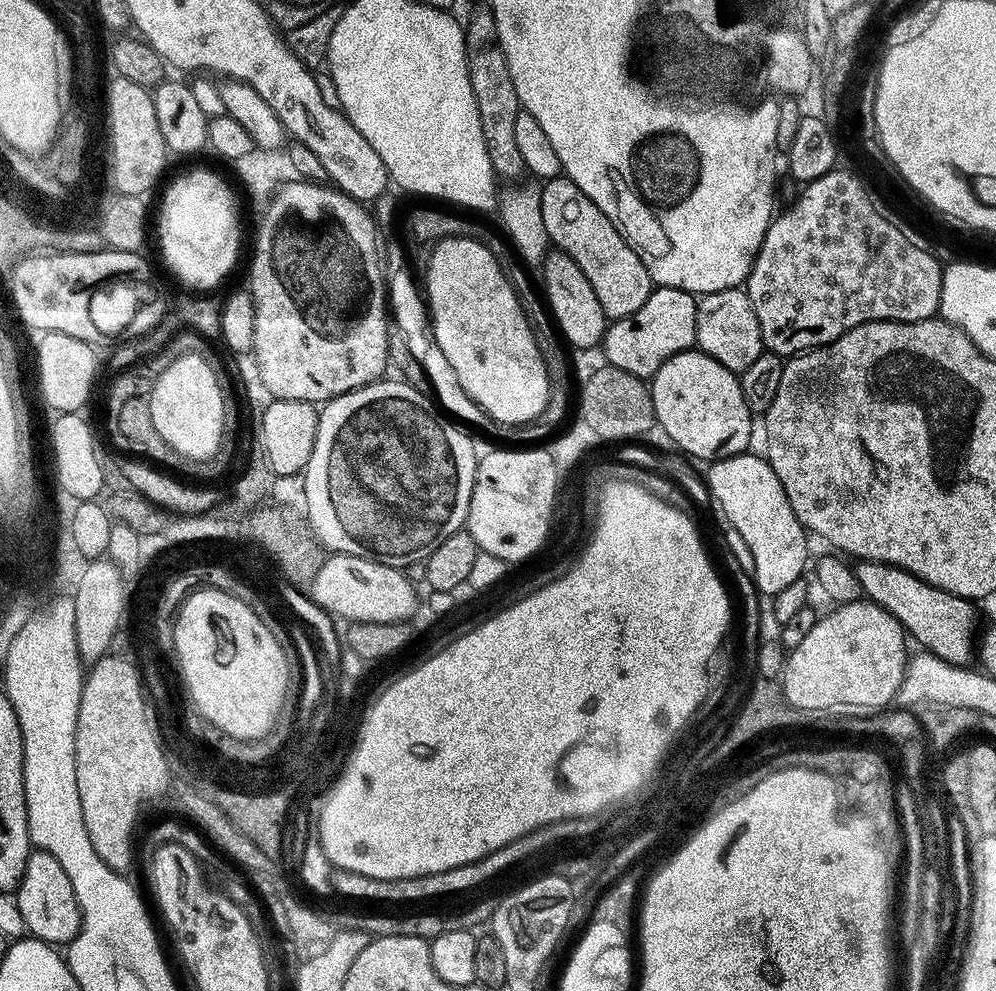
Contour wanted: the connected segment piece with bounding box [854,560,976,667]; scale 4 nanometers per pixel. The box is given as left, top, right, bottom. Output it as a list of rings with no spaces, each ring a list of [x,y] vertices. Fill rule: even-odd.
[[[861,560],[854,571],[860,591],[867,599],[882,606],[899,621],[905,631],[929,654],[951,665],[967,667],[976,652],[976,630],[974,632],[973,603],[960,596],[938,590],[916,575],[893,564],[879,564],[873,560]]]

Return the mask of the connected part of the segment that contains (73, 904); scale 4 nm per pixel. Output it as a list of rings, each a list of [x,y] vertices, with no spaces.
[[[39,850],[29,852],[26,870],[19,888],[15,889],[14,899],[18,910],[22,910],[22,922],[29,937],[53,946],[67,946],[79,934],[78,898],[74,894],[74,886],[70,886],[70,878],[66,878],[66,870],[62,870],[62,862],[58,862],[54,854]]]

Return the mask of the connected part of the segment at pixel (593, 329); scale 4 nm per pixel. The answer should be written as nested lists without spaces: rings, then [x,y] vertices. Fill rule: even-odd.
[[[552,250],[544,260],[542,271],[542,292],[546,297],[546,307],[561,337],[576,348],[592,348],[595,344],[597,347],[608,331],[610,318],[602,310],[598,294],[594,294],[590,282],[586,282],[586,274],[578,270],[578,262],[574,262],[565,252]]]

